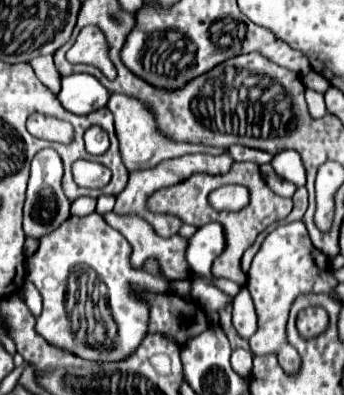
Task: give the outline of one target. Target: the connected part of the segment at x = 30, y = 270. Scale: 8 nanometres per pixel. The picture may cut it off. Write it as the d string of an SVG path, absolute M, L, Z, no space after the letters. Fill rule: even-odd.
M98 213L86 217L68 217L56 231L44 235L38 251L24 263L28 281L36 285L36 289L44 299L44 309L42 315L38 317L36 331L44 335L44 339L48 339L50 343L66 351L72 351L82 359L90 361L126 359L126 355L130 355L130 351L134 351L134 347L138 347L138 343L144 339L148 323L146 303L130 295L130 285L148 291L170 291L170 285L164 279L134 269L130 263L130 255L132 247L130 243L126 243L124 235L114 227L110 227Z

